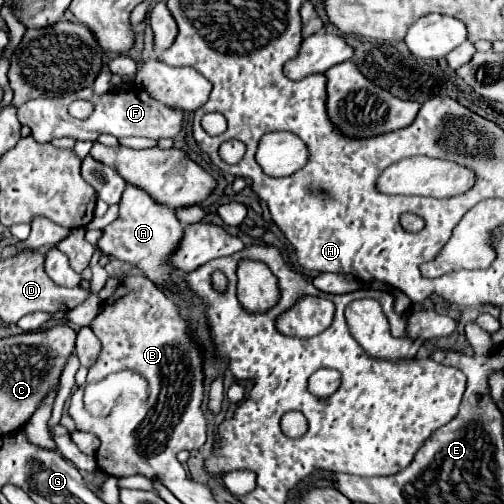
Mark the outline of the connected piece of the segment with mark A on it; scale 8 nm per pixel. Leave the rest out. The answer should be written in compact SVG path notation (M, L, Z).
M127 184L121 198L119 218L101 230L99 248L109 256L139 268L159 288L173 290L177 282L173 280L175 270L171 270L171 256L177 252L183 238L181 222L177 220L175 212L163 208L161 204L155 204L147 192L131 184Z

